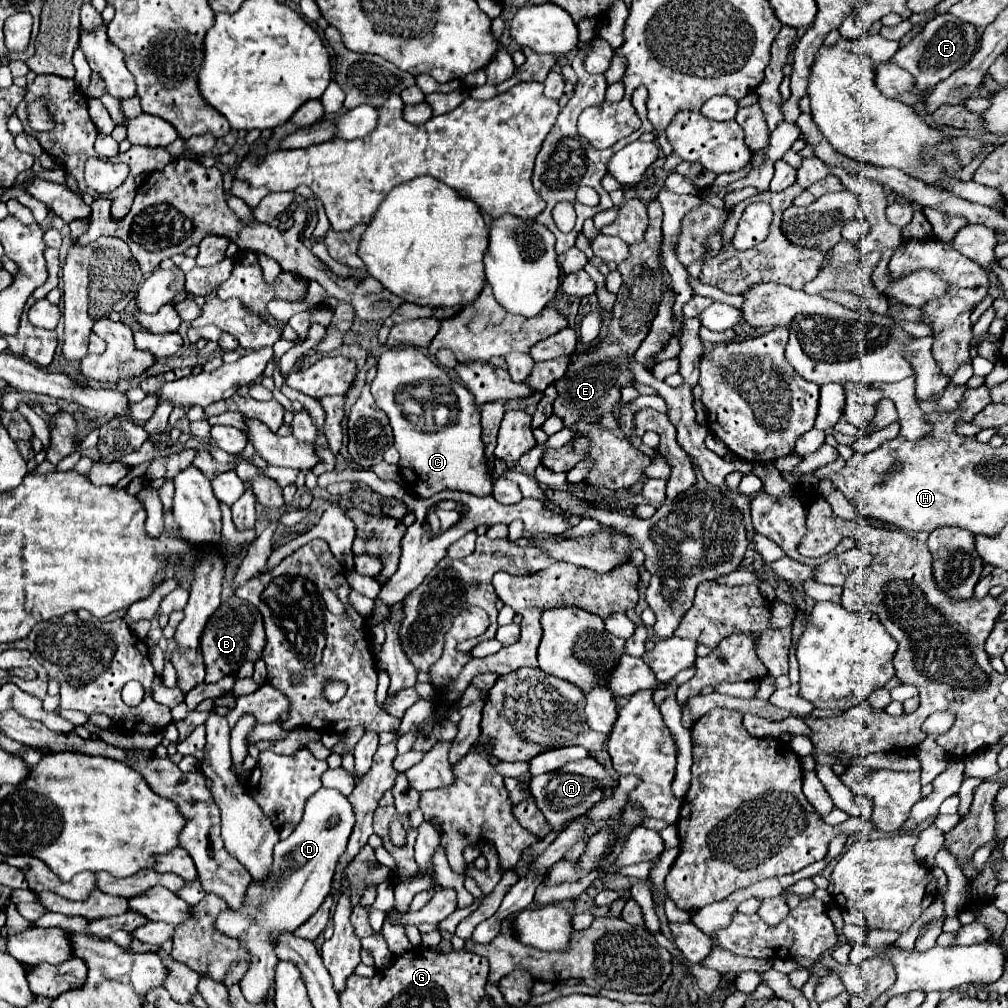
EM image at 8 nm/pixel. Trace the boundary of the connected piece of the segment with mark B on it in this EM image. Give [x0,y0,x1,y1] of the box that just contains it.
[200,596,264,682]

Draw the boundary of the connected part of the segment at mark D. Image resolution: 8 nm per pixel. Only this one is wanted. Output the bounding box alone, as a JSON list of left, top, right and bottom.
[214,788,354,1002]

